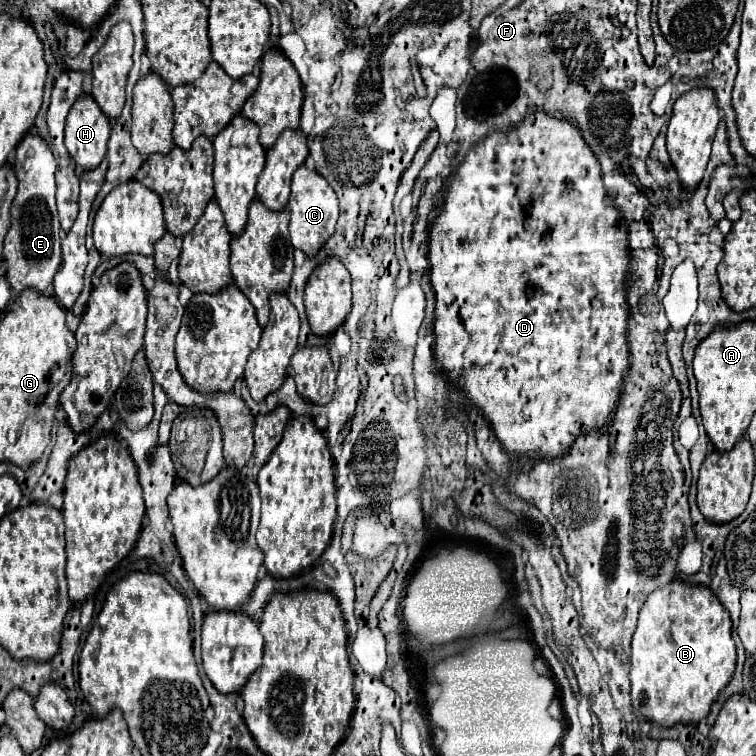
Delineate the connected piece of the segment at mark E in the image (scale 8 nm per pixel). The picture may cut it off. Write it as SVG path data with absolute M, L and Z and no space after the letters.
M33 132L21 140L15 150L15 158L19 190L11 206L13 224L5 236L5 276L17 294L23 292L23 288L35 288L37 292L45 294L51 288L53 276L61 266L61 226L55 208L57 162L47 142Z

